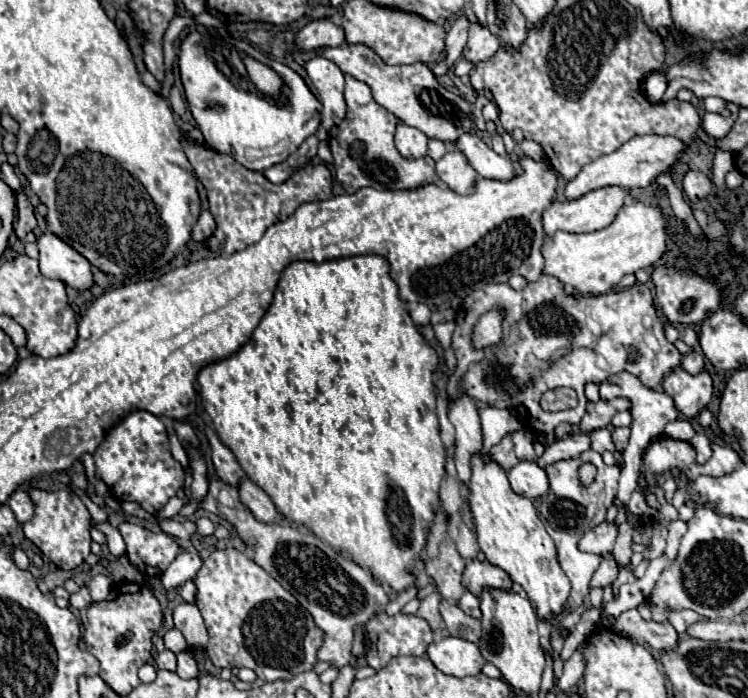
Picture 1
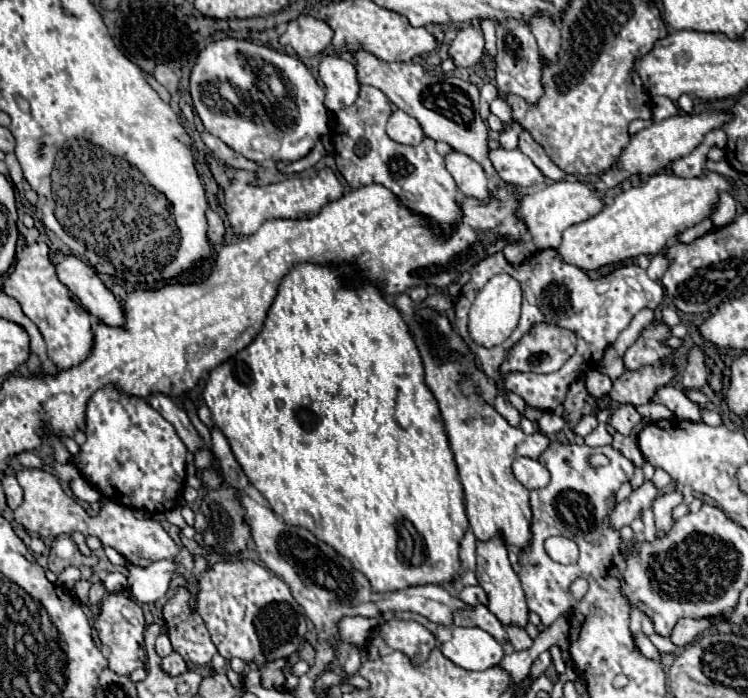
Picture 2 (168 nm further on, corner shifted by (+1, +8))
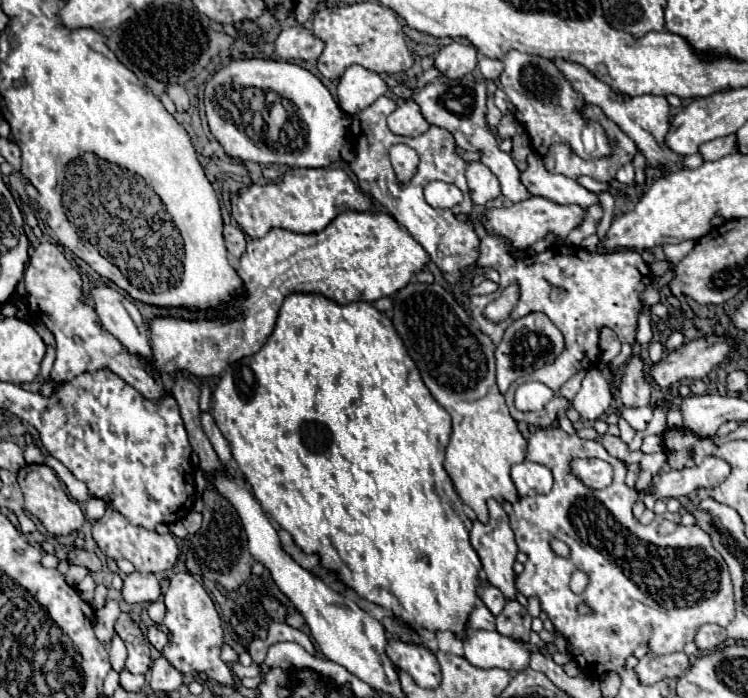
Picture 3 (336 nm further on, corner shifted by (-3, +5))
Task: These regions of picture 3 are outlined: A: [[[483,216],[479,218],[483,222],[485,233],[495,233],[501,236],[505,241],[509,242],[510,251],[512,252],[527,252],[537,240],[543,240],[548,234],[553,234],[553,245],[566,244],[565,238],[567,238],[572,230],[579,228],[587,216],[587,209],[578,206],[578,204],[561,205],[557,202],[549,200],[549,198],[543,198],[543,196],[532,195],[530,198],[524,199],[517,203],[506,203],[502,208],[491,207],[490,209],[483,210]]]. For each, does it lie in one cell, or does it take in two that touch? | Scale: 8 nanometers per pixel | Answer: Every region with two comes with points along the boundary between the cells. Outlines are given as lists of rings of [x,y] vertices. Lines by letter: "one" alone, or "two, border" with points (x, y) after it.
A: one

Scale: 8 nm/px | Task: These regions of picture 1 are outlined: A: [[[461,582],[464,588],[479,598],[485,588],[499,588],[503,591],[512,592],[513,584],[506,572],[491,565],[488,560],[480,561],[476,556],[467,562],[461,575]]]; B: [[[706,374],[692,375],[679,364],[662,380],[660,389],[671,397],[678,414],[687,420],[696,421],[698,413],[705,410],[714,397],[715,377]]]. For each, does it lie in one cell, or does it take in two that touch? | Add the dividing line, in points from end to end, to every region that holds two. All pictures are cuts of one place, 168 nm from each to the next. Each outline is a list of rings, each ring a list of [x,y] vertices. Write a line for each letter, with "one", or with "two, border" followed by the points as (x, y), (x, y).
A: one
B: one

